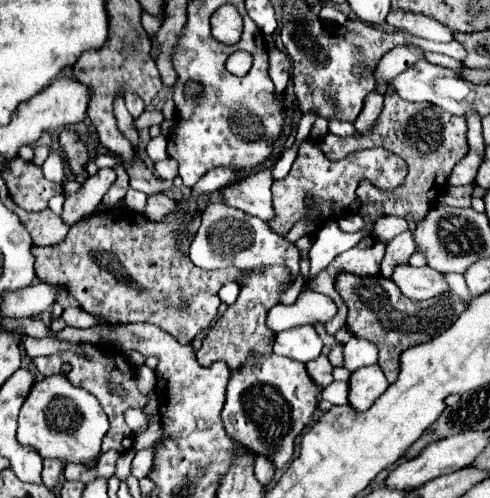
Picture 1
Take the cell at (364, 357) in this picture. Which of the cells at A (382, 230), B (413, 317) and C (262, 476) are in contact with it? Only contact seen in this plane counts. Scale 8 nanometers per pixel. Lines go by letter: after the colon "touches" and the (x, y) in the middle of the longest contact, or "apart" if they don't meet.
A: apart
B: touches (371, 343)
C: apart

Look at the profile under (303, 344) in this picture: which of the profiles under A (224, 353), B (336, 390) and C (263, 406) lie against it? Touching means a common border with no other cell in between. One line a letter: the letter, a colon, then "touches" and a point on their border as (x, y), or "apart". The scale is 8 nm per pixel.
A: touches (273, 342)
B: apart
C: touches (288, 357)

